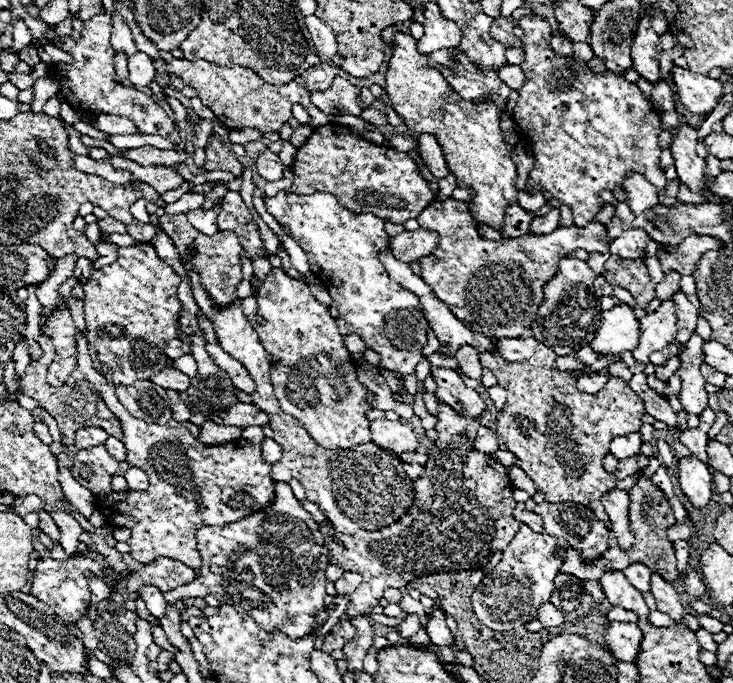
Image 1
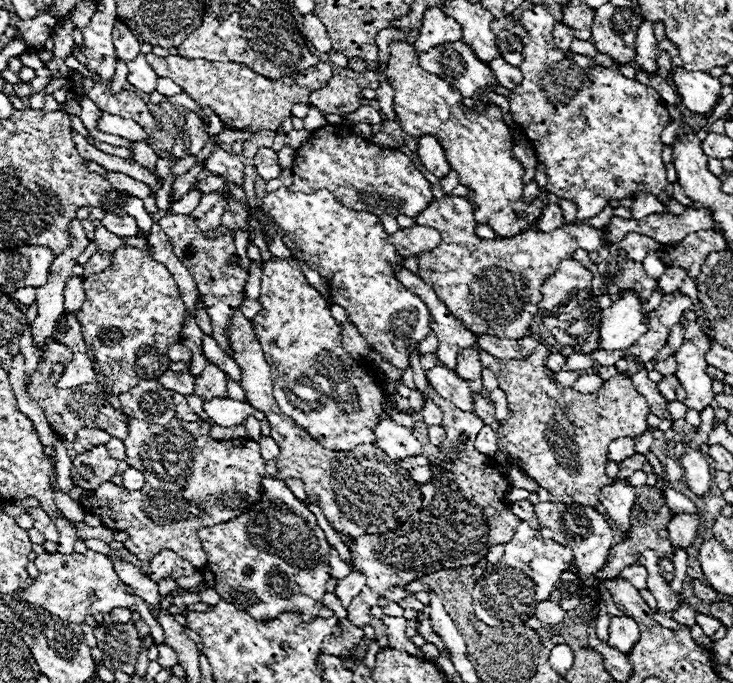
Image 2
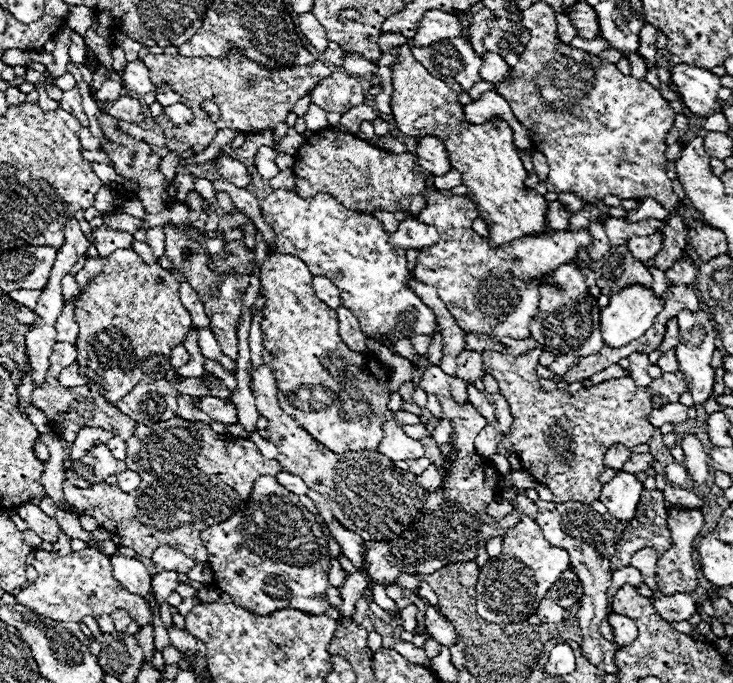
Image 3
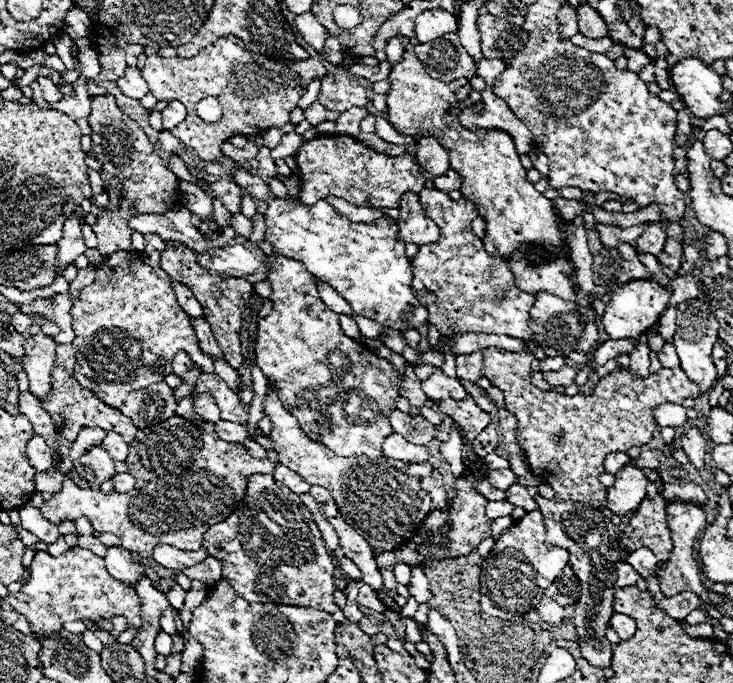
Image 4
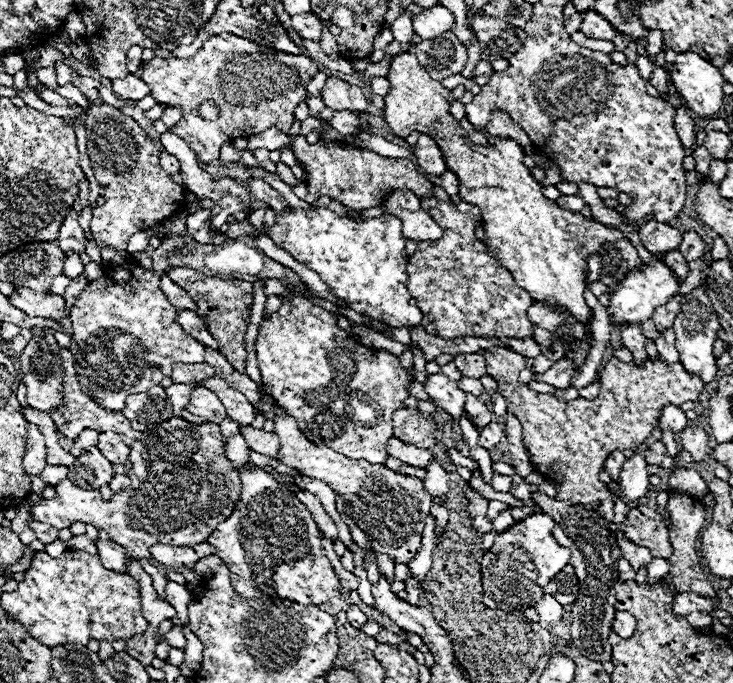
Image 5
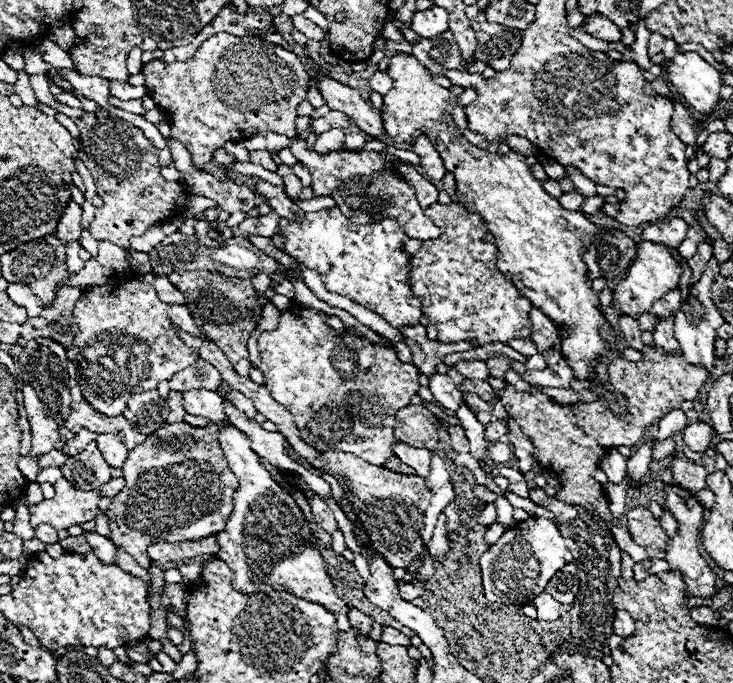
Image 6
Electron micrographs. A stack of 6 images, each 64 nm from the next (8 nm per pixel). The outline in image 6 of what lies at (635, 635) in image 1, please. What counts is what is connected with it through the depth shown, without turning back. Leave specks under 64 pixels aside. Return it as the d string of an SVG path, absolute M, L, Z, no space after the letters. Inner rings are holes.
M616 610L616 616L614 616L614 634L618 634L618 636L622 636L622 638L628 638L628 636L632 636L634 634L634 618L628 614L628 612L624 612L624 610Z

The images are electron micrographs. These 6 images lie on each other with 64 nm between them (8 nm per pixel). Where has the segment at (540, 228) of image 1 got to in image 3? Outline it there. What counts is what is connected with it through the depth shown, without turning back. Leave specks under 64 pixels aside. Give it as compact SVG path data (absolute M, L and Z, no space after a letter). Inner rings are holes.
M550 202L546 210L546 230L566 230L570 214L560 202Z

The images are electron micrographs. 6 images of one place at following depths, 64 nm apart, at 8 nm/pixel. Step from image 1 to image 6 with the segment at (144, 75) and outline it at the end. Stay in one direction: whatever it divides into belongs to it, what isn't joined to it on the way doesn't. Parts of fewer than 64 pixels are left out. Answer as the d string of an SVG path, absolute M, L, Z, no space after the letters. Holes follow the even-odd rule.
M112 80L110 82L110 94L120 98L120 100L136 100L136 98L142 98L148 94L148 88L146 86L130 86L128 82L118 82L118 80Z

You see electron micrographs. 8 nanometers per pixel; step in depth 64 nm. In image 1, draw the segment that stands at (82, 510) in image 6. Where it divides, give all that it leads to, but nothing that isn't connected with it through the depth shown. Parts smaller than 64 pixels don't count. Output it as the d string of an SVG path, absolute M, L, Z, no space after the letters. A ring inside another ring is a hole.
M78 334L78 364L66 384L74 384L76 380L94 382L108 410L122 420L122 442L128 450L128 464L144 470L150 480L150 486L144 492L96 498L96 506L106 516L108 524L116 524L118 528L128 526L132 530L128 546L134 560L150 564L158 556L170 556L190 568L200 568L202 558L196 552L194 542L198 528L236 522L272 504L274 482L266 476L272 466L264 460L260 446L254 446L244 438L220 446L202 446L194 436L200 428L192 422L170 420L162 426L146 424L144 420L130 416L116 398L114 384L96 372L88 354L88 342L82 334Z

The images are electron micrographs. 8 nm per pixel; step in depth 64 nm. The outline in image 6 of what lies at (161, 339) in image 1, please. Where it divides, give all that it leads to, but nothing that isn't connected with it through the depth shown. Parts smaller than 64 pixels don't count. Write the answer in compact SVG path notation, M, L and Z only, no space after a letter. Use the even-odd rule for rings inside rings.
M152 272L116 274L104 286L90 286L90 290L86 288L74 306L72 316L74 324L78 326L78 334L74 338L74 346L68 348L68 358L76 362L78 384L82 384L82 394L104 416L120 416L126 408L126 400L134 392L154 390L158 382L170 380L178 370L200 360L198 350L186 346L180 340L178 332L174 332L172 320L168 316L168 304L158 298L154 280L156 276Z

